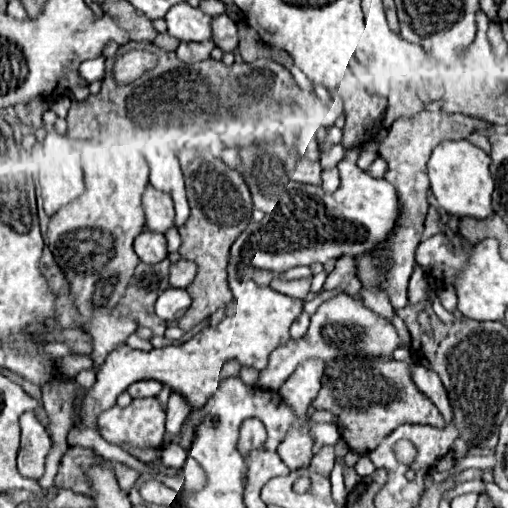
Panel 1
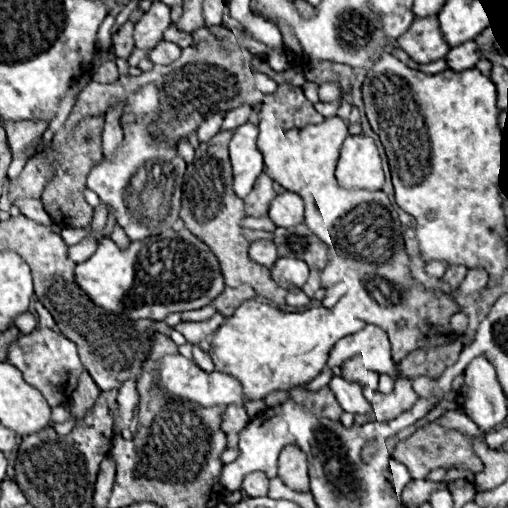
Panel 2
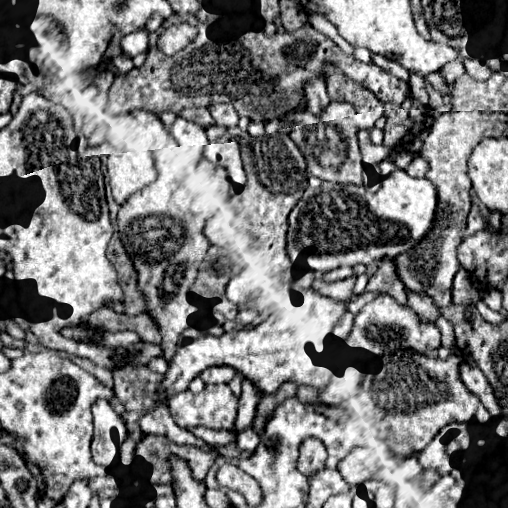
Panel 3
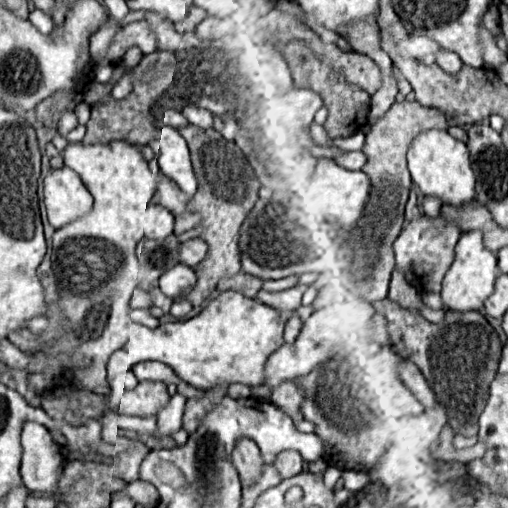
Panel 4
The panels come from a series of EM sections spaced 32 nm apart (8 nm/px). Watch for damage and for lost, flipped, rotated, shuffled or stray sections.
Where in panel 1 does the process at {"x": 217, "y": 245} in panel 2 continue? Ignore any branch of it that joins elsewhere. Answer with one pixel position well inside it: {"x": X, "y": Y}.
{"x": 221, "y": 204}

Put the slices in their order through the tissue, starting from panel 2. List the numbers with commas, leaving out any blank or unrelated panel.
2, 4, 3, 1

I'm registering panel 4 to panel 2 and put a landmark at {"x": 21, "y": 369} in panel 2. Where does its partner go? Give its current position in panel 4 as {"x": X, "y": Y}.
{"x": 452, "y": 246}

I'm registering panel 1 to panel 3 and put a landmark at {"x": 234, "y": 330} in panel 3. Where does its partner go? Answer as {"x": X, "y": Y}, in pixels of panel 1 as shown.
{"x": 163, "y": 346}

